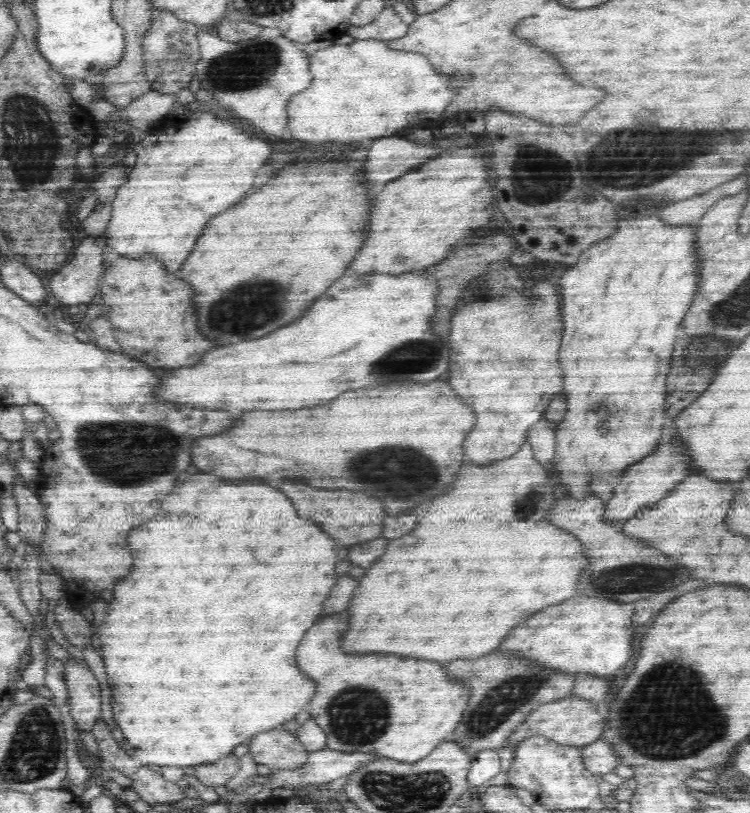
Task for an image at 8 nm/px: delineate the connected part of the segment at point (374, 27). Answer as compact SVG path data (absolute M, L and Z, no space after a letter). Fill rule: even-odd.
M384 7L374 22L363 27L348 26L347 34L354 39L388 41L392 38L404 36L407 32L406 25L398 16L393 7Z

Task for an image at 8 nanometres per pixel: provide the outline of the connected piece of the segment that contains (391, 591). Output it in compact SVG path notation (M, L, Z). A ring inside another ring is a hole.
M522 444L522 448L498 464L492 464L490 468L480 468L476 464L466 464L460 468L458 478L454 480L454 486L448 494L442 494L434 498L434 502L428 506L426 514L422 514L416 522L416 526L400 536L400 538L387 539L388 544L384 548L384 554L368 568L364 570L364 576L358 580L358 586L348 602L348 630L338 638L338 650L342 654L396 654L402 658L420 658L436 664L446 664L452 660L474 660L482 654L488 654L494 650L499 640L510 632L512 626L526 620L530 614L550 606L558 604L558 600L566 600L574 592L574 580L578 578L578 568L582 568L582 560L578 560L578 544L570 540L566 534L556 534L556 528L544 520L546 508L550 506L550 500L554 500L554 488L556 488L554 476L548 476L540 464L532 460L532 450L528 444Z

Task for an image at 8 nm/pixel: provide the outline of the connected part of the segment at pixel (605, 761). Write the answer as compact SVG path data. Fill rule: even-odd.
M600 738L584 745L579 754L584 769L595 777L612 773L619 766L619 761L611 754L611 749Z

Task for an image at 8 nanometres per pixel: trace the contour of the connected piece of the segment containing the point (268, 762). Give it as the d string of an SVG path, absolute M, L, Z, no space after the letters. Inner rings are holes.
M280 727L252 734L246 742L250 758L257 765L264 765L272 770L303 766L309 754L295 733Z

